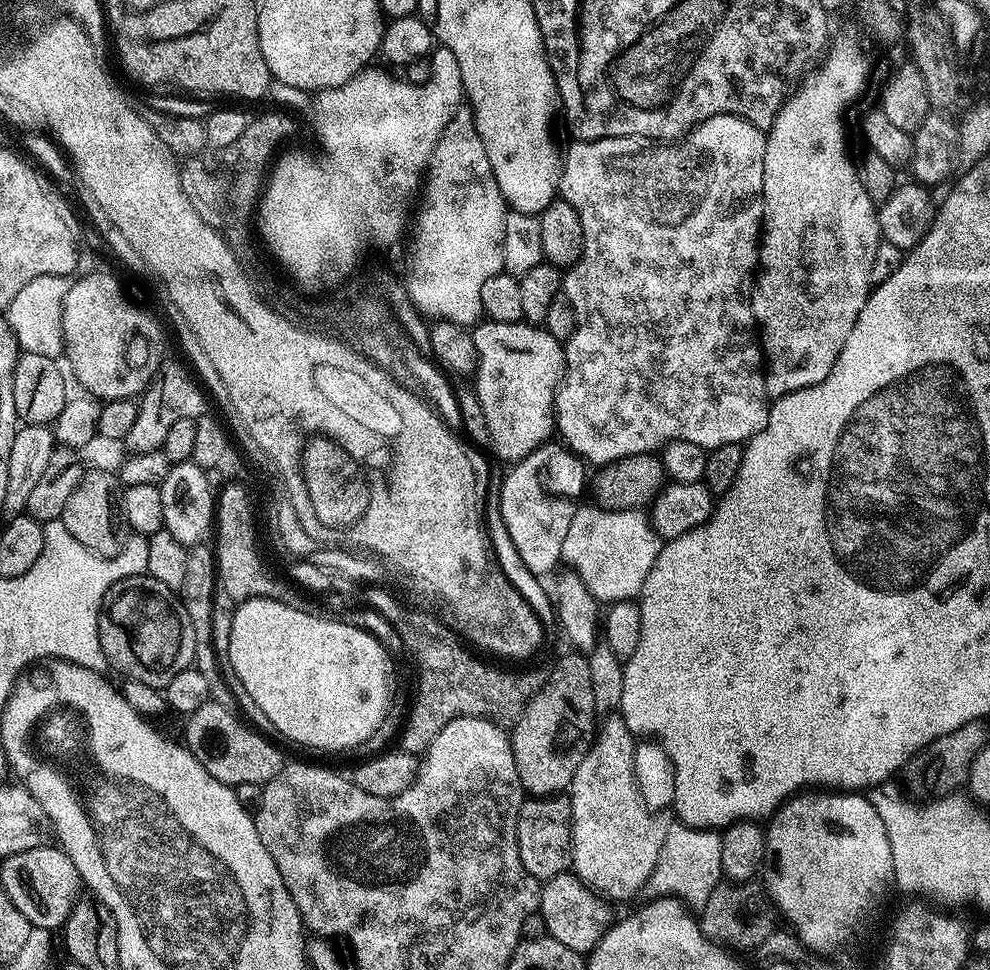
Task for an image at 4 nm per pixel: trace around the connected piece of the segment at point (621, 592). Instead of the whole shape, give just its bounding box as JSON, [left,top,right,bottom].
[561,502,662,602]

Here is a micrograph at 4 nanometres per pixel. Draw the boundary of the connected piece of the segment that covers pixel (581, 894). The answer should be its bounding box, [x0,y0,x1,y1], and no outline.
[539,871,614,954]

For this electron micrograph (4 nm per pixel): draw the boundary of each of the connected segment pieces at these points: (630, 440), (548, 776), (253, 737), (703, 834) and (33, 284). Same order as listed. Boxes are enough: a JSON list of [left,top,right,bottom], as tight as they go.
[[554,116,770,466],[510,650,598,796],[182,702,286,786],[646,822,723,910],[6,276,73,360]]

